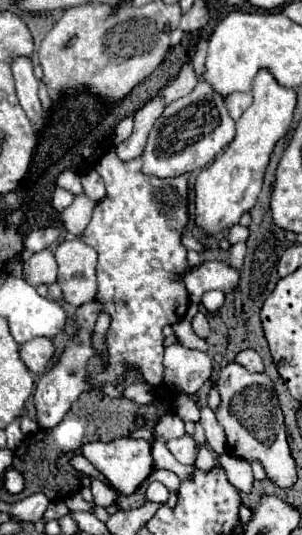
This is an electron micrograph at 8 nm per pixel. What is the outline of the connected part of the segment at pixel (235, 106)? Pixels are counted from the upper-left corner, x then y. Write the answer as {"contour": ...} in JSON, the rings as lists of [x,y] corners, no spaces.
{"contour":[[[234,93],[234,95],[226,95],[226,105],[228,105],[230,115],[232,115],[234,121],[246,111],[246,107],[250,107],[250,103],[252,103],[252,95],[250,95],[250,93]]]}

